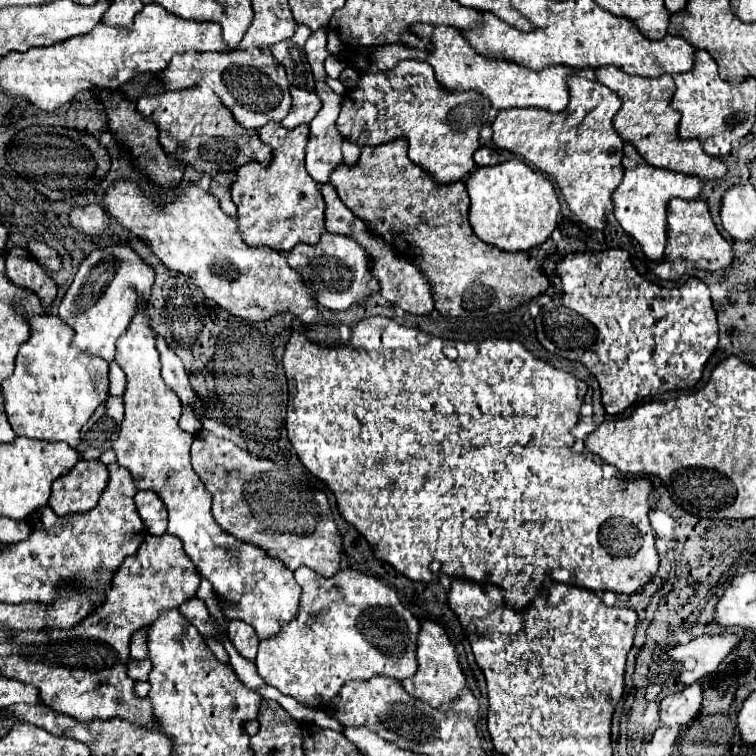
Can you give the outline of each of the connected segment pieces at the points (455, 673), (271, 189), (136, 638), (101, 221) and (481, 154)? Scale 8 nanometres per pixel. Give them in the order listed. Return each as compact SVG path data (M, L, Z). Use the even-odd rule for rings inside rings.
M422 620L420 622L416 658L418 658L418 670L416 670L416 674L412 678L406 678L402 682L404 690L410 696L420 698L422 702L428 702L430 706L442 708L444 704L456 700L460 696L460 690L466 688L466 678L464 678L464 672L460 668L458 654L456 654L454 646L450 644L444 628L438 622L434 622L434 620Z
M270 122L270 126L264 126L258 134L265 144L272 146L274 162L268 170L256 162L240 166L238 180L232 184L232 200L238 206L238 228L244 242L282 252L298 242L316 244L324 232L324 200L318 184L304 166L308 126L284 130L280 124Z
M138 630L134 636L132 636L132 642L130 642L130 656L134 660L144 660L148 656L148 648L146 648L146 630Z
M74 206L70 210L70 226L86 236L102 236L108 230L108 216L102 206Z
M482 146L474 153L475 164L479 167L498 164L498 152L494 148Z

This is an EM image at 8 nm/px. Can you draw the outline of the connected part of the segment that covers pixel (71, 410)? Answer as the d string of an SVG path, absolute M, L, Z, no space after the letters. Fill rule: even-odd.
M34 314L28 316L26 320L30 326L30 338L20 346L20 364L16 364L14 374L2 382L4 408L8 420L16 436L48 440L48 442L66 442L68 446L76 448L80 444L82 426L88 422L94 410L104 402L104 398L108 398L108 362L84 354L78 348L72 348L70 346L72 332L68 330L68 326L64 326L64 322L60 322L58 316Z

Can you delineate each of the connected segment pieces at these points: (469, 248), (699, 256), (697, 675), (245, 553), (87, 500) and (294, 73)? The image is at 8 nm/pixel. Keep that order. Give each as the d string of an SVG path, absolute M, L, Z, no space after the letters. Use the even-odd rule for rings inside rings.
M396 138L378 146L362 146L360 158L354 166L338 164L332 170L330 184L336 188L340 200L360 220L364 220L372 236L382 238L384 242L388 242L388 246L394 248L396 254L412 260L420 268L420 272L432 284L434 308L442 316L488 316L496 312L508 312L548 288L548 280L542 272L542 260L556 250L552 240L546 240L544 244L526 252L506 252L498 246L482 242L468 222L466 186L462 182L452 182L444 186L436 184L430 174L410 162L406 152L408 142L404 138Z
M672 198L668 202L668 228L666 228L666 252L664 252L664 260L640 260L646 268L650 268L658 278L662 280L676 280L678 274L684 274L686 270L694 270L694 266L698 266L698 270L720 270L726 268L734 254L730 244L720 236L720 232L716 230L710 214L708 214L708 206L704 200L680 200L680 198Z
M714 634L714 636L700 636L694 638L686 646L676 646L668 650L668 658L680 660L682 658L682 672L678 674L678 682L694 684L706 674L716 672L718 664L728 656L732 648L736 648L740 636L736 634Z
M138 302L136 314L116 346L116 362L128 380L124 392L126 414L120 434L112 444L118 464L130 470L138 490L152 490L166 504L168 534L182 540L196 570L210 580L220 598L234 602L234 608L228 606L224 616L254 626L260 640L278 634L282 624L296 616L300 586L294 580L294 574L278 558L270 558L260 548L236 540L212 518L210 494L190 464L190 444L194 434L184 432L178 426L182 404L176 398L176 392L172 392L160 376L160 354L156 348L152 318L148 314L148 302Z
M78 460L76 466L68 474L64 474L62 478L56 478L56 482L52 484L52 496L50 496L48 506L58 516L66 516L66 514L74 514L74 512L86 512L92 506L96 506L106 482L108 482L108 468L102 462Z
M300 24L292 38L282 40L270 48L272 56L286 68L290 84L300 86L302 90L314 90L312 70L310 70L308 58L304 54L304 44L310 34L312 34L312 30L306 24Z

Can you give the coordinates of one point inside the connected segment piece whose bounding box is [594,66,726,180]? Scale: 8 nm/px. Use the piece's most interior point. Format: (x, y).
(646, 119)

